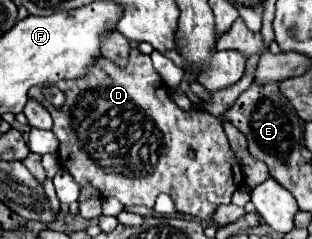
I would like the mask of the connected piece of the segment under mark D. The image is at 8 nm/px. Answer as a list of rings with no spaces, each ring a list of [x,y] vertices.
[[[138,48],[130,50],[126,66],[120,66],[104,56],[96,58],[84,76],[74,80],[58,82],[66,96],[66,102],[56,108],[52,106],[42,90],[44,86],[30,88],[30,96],[44,102],[54,118],[54,136],[60,142],[58,158],[62,170],[66,170],[80,184],[78,204],[90,198],[118,198],[126,208],[128,206],[146,206],[154,208],[156,198],[164,192],[168,194],[178,212],[192,214],[200,220],[208,220],[218,204],[228,204],[232,194],[242,186],[244,176],[236,154],[232,152],[222,122],[208,112],[184,112],[168,94],[168,86],[154,70],[148,54],[142,54]]]

